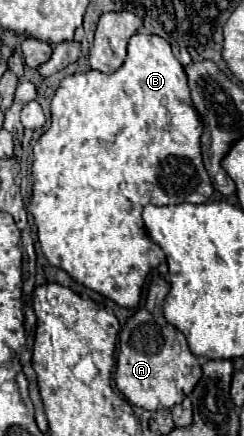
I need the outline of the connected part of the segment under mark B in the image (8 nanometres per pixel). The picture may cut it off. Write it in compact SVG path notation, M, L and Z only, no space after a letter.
M135 33L129 39L127 59L125 59L123 67L117 69L111 75L105 75L101 71L87 71L87 73L75 73L71 77L65 77L61 81L61 87L57 89L53 101L51 101L51 129L47 129L33 147L33 153L35 153L31 168L33 193L29 209L35 217L37 237L39 237L39 245L43 249L45 259L51 265L67 271L77 283L105 295L107 299L115 301L117 305L137 307L139 301L141 301L143 285L145 285L149 271L157 269L165 261L165 253L161 251L161 247L157 243L151 241L145 227L143 227L141 216L143 207L149 205L149 203L151 205L179 205L183 201L203 203L203 201L209 201L209 197L213 195L213 185L211 185L211 179L209 179L209 175L203 167L203 159L201 159L201 133L203 133L203 125L201 125L201 119L199 119L199 115L197 115L197 111L191 103L185 69L177 61L177 57L173 55L171 45L167 41L163 41L163 37L159 37L159 35Z

